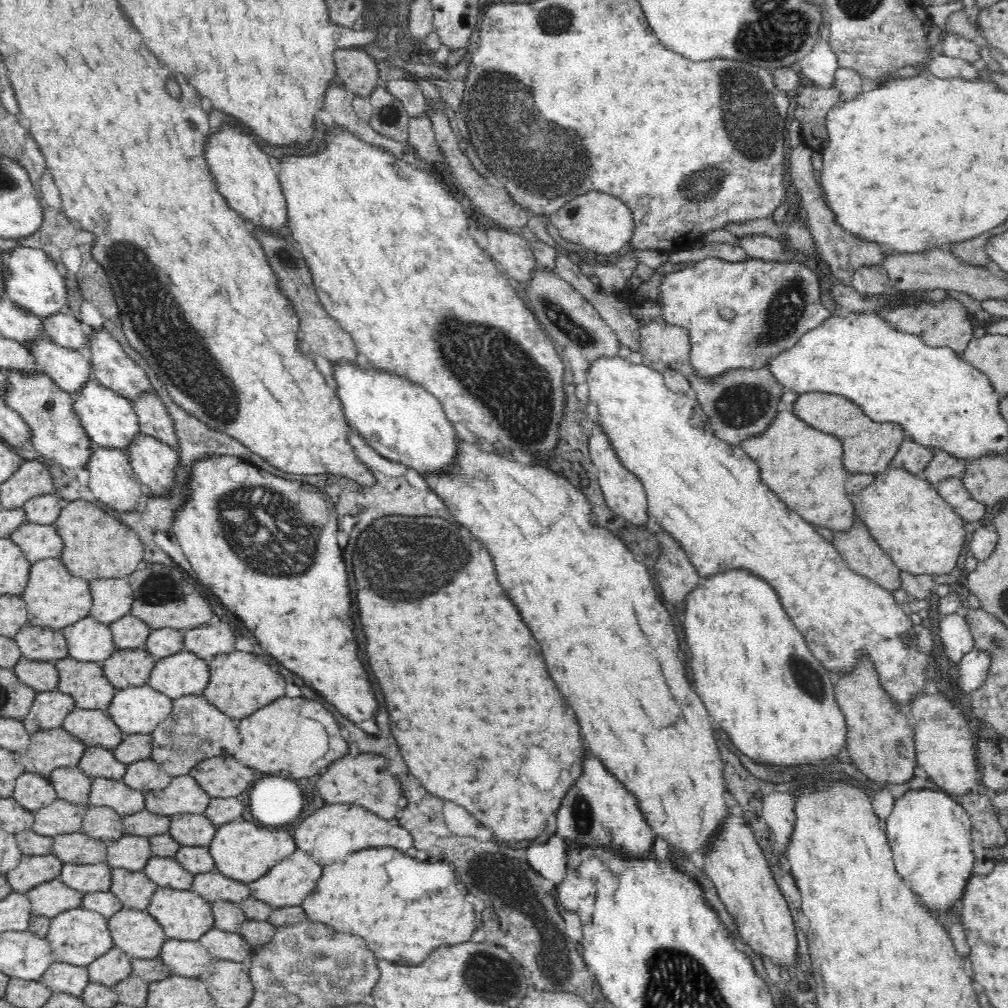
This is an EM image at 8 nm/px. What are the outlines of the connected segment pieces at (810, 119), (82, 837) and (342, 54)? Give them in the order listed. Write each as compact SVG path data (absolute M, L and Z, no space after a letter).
M806 85L793 97L795 119L800 122L802 144L813 150L828 146L827 113L838 106L840 91L836 87L823 89L816 85Z
M84 833L58 834L52 844L53 854L63 864L98 864L107 860L105 841Z
M360 48L337 49L333 56L337 79L348 94L365 97L380 83L376 62Z

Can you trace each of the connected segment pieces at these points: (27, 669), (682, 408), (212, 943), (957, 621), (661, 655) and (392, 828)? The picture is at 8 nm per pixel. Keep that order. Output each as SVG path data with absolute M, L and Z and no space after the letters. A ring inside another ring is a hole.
M21 657L13 668L18 680L37 692L52 692L58 689L58 669L53 661L35 661Z
M619 355L590 362L587 370L589 404L596 404L598 408L597 422L609 438L620 463L641 481L647 496L647 514L658 522L661 530L678 541L700 578L717 576L732 569L750 571L772 584L782 608L796 628L800 628L798 631L804 634L812 654L826 670L846 674L866 656L874 663L878 684L882 685L890 701L894 698L902 706L906 700L912 700L926 690L926 666L930 658L912 648L900 654L900 636L912 626L912 621L898 607L900 599L897 595L855 573L838 554L837 547L826 541L808 522L798 518L798 513L786 510L786 503L760 482L759 467L747 457L741 445L732 446L716 437L698 400L668 389L662 373L643 363L633 364Z
M216 927L208 930L208 933L198 940L204 948L209 951L209 955L215 959L223 959L233 962L247 962L250 955L252 954L252 947L245 942L245 939L240 933L232 933L217 929Z
M957 613L940 618L938 636L944 645L944 654L950 662L958 660L974 648L974 639L967 620Z
M458 438L457 440L458 466L454 466L454 470L449 473L429 474L426 477L428 489L437 494L445 508L454 516L459 526L464 526L467 532L472 532L492 554L494 558L494 566L496 566L496 574L498 574L498 582L502 582L502 586L506 586L506 590L510 590L510 600L514 602L514 606L518 606L524 622L530 626L532 634L536 640L542 640L542 656L546 660L546 666L550 670L552 680L556 682L556 686L560 688L560 692L566 696L568 704L572 706L572 710L578 716L580 722L580 732L588 742L590 754L598 756L606 768L618 778L622 780L622 784L638 798L640 806L638 809L642 811L642 817L646 817L646 824L650 825L652 831L660 834L664 840L670 842L674 852L680 852L684 856L690 856L696 850L704 850L704 844L708 840L713 841L717 837L717 830L721 829L721 822L725 820L728 807L724 794L727 787L725 786L725 778L723 775L722 760L720 760L720 752L716 746L716 738L714 732L710 728L710 716L706 712L706 706L700 702L701 698L698 694L692 694L695 690L690 688L688 678L686 678L686 665L684 658L680 654L680 646L678 638L674 632L674 624L672 618L668 614L666 608L662 608L664 604L660 602L648 573L645 563L631 552L628 545L624 544L622 539L616 537L612 531L593 524L590 512L590 504L584 493L578 488L572 486L567 478L553 473L550 468L546 468L546 464L520 464L513 458L506 458L508 455L499 454L498 451L489 450L480 445L474 445ZM564 614L608 614L608 616L564 616Z
M326 804L318 808L294 830L292 837L296 840L296 848L308 853L322 866L362 848L390 847L394 846L394 840L410 842L410 833L395 820L380 818L368 809L350 804Z

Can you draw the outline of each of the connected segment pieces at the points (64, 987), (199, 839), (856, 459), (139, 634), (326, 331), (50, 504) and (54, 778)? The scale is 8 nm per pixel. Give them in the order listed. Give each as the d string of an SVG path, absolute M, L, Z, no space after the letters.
M54 962L42 976L41 982L53 992L72 994L81 998L84 988L91 981L86 967Z
M174 814L170 817L169 835L180 846L210 846L217 826L206 815Z
M808 392L798 395L793 404L794 416L816 430L834 435L842 441L843 467L851 474L884 473L890 468L898 448L904 440L904 429L894 423L874 422L858 405L846 397L822 392Z
M124 615L109 624L112 639L117 649L144 648L151 628L134 615Z
M252 226L253 233L258 242L262 245L267 255L266 260L270 263L270 268L274 270L274 276L278 277L278 289L286 295L286 300L290 300L290 306L294 309L294 314L298 317L298 349L302 353L314 356L322 356L332 363L354 364L357 355L357 348L353 338L339 325L339 322L332 318L322 306L318 298L310 269L300 255L299 247L294 243L276 237L274 233L268 233L262 228Z
M53 493L30 498L22 509L26 511L27 523L54 525L67 504L62 497Z
M60 766L46 778L56 791L57 798L73 804L89 805L87 799L90 796L91 777L86 776L78 767Z

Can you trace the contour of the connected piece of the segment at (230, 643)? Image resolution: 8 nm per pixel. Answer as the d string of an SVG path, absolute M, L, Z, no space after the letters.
M226 622L203 624L190 630L183 630L183 648L208 661L218 654L230 654L236 648L236 636Z

